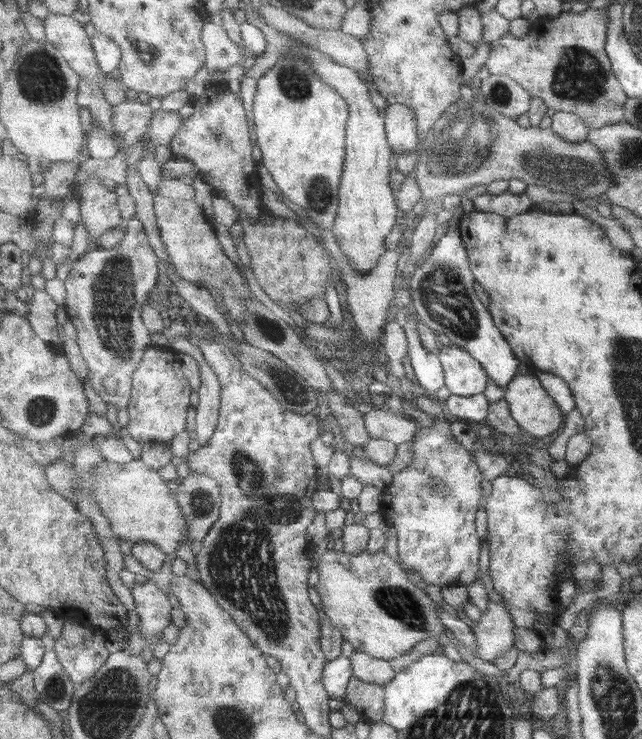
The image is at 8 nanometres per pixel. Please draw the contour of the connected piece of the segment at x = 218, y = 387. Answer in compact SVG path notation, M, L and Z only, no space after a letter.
M176 324L178 334L176 338L181 338L175 346L179 354L186 353L192 355L201 367L201 388L197 390L199 404L196 409L196 430L195 436L201 446L205 446L213 434L216 432L219 416L220 404L222 401L222 384L218 379L217 373L209 368L203 352L199 350L199 345L189 342L189 335L183 332Z

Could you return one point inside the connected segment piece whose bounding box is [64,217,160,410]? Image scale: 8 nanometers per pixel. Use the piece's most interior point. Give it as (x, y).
(107, 289)

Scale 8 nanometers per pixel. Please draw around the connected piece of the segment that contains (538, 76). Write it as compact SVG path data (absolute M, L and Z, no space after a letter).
M615 2L610 8L587 8L580 13L560 12L555 17L537 18L531 23L523 38L516 38L507 32L497 40L490 42L489 54L484 66L490 75L505 75L523 88L532 97L540 98L547 108L574 114L589 129L607 126L624 120L625 93L613 76L610 62L604 51L606 35L606 12L618 9Z

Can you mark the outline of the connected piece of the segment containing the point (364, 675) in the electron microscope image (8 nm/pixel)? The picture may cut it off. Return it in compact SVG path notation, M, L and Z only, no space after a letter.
M356 649L350 658L354 675L365 682L375 683L383 687L396 677L395 670L389 664L389 660L375 658L365 651Z

